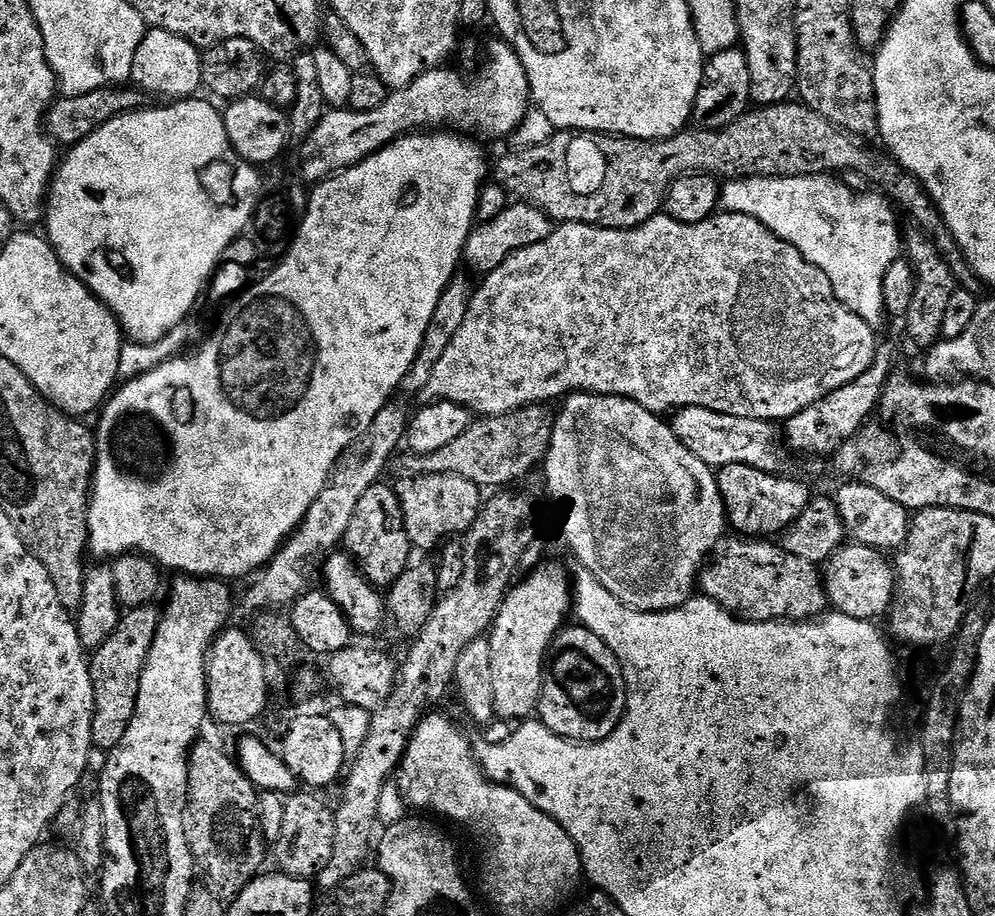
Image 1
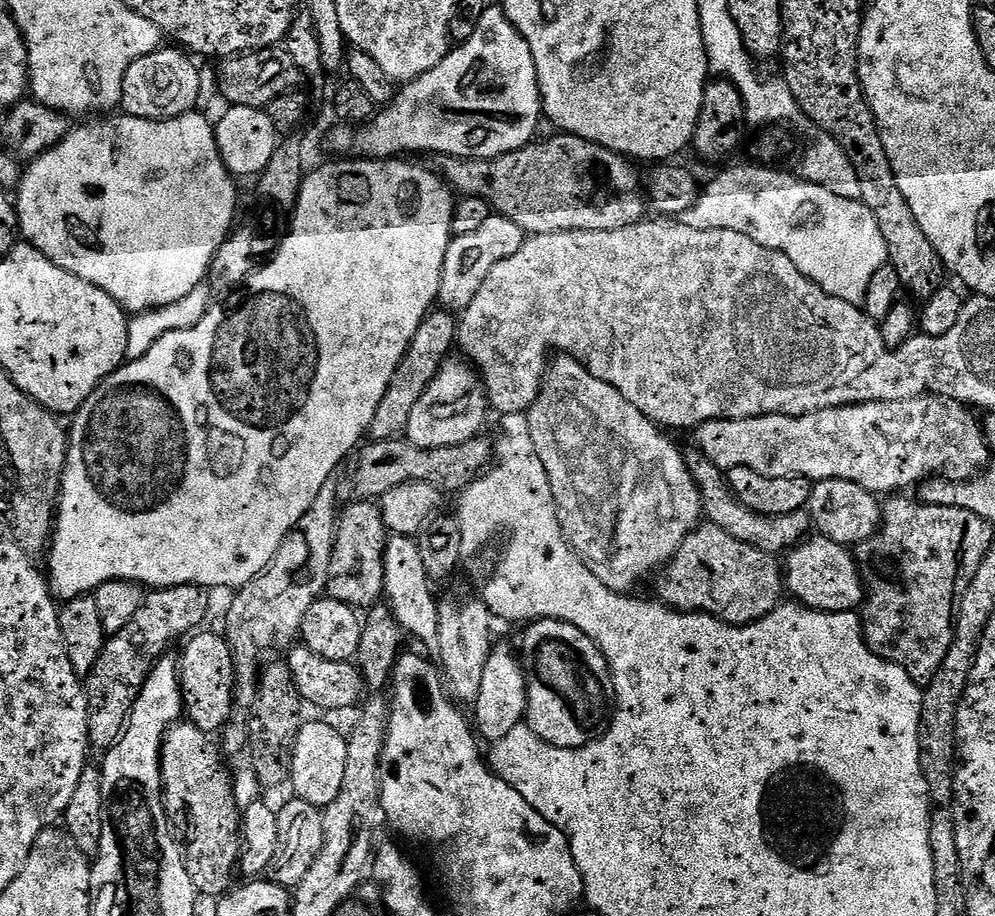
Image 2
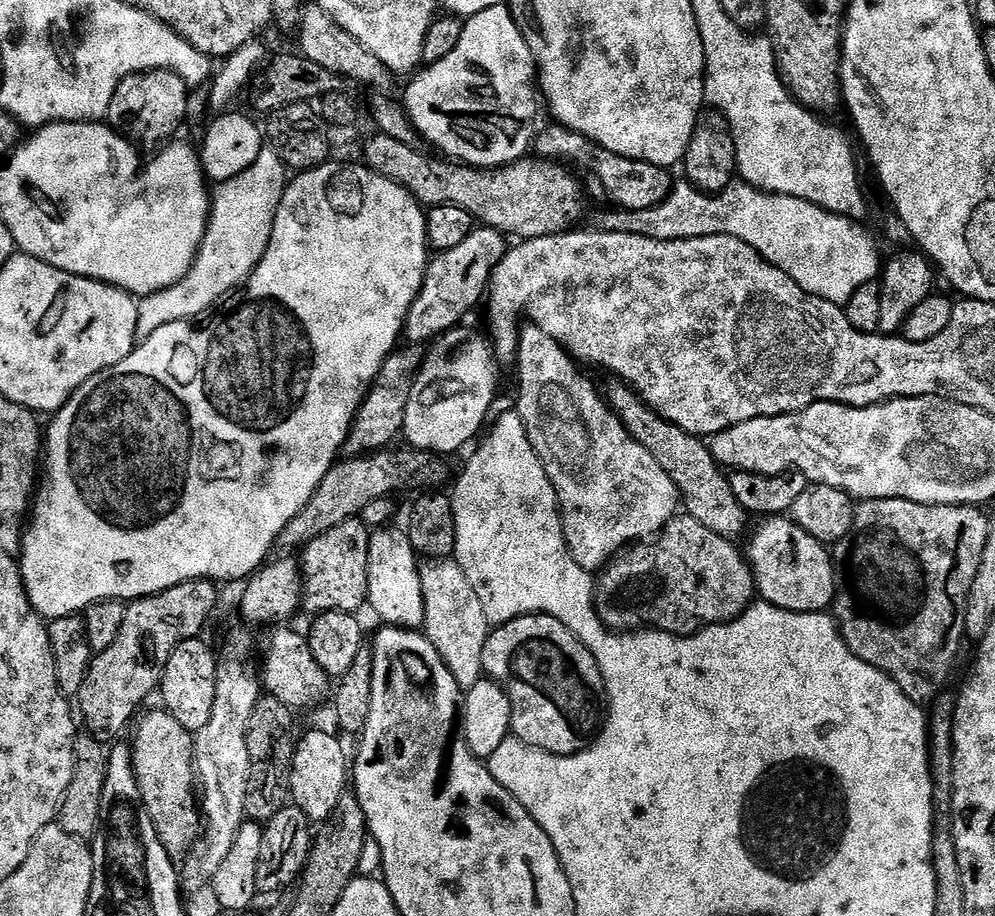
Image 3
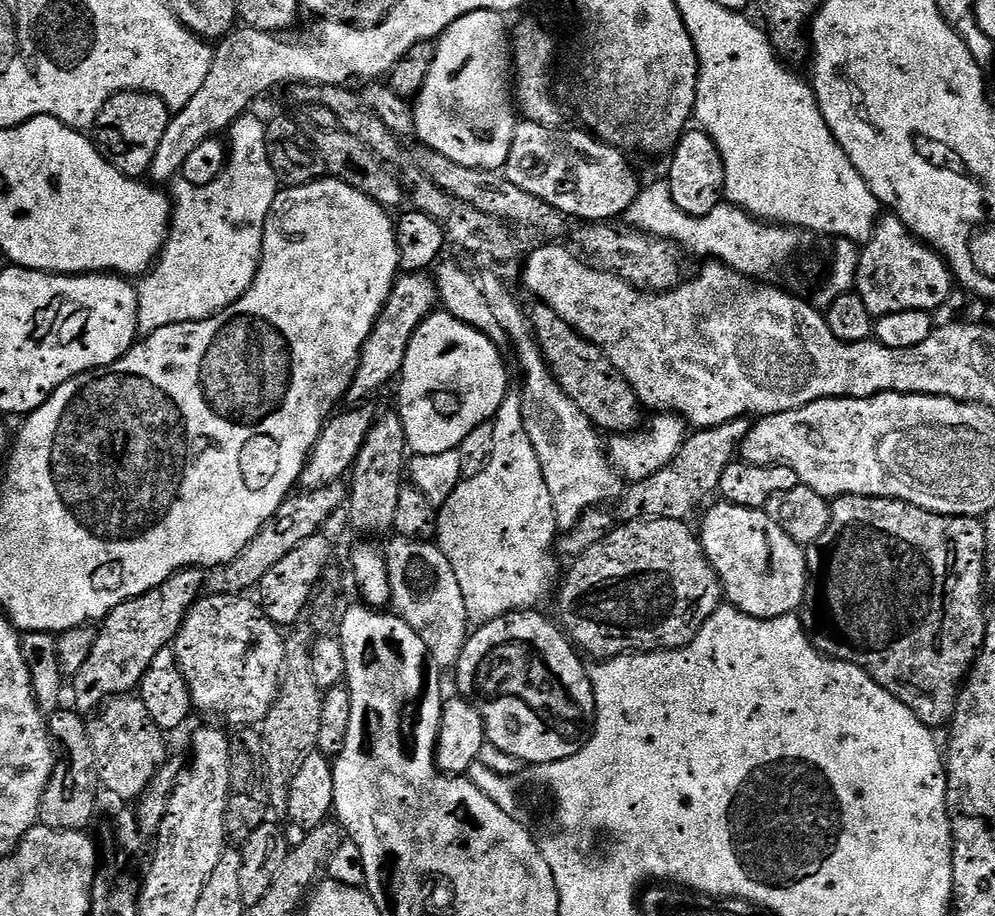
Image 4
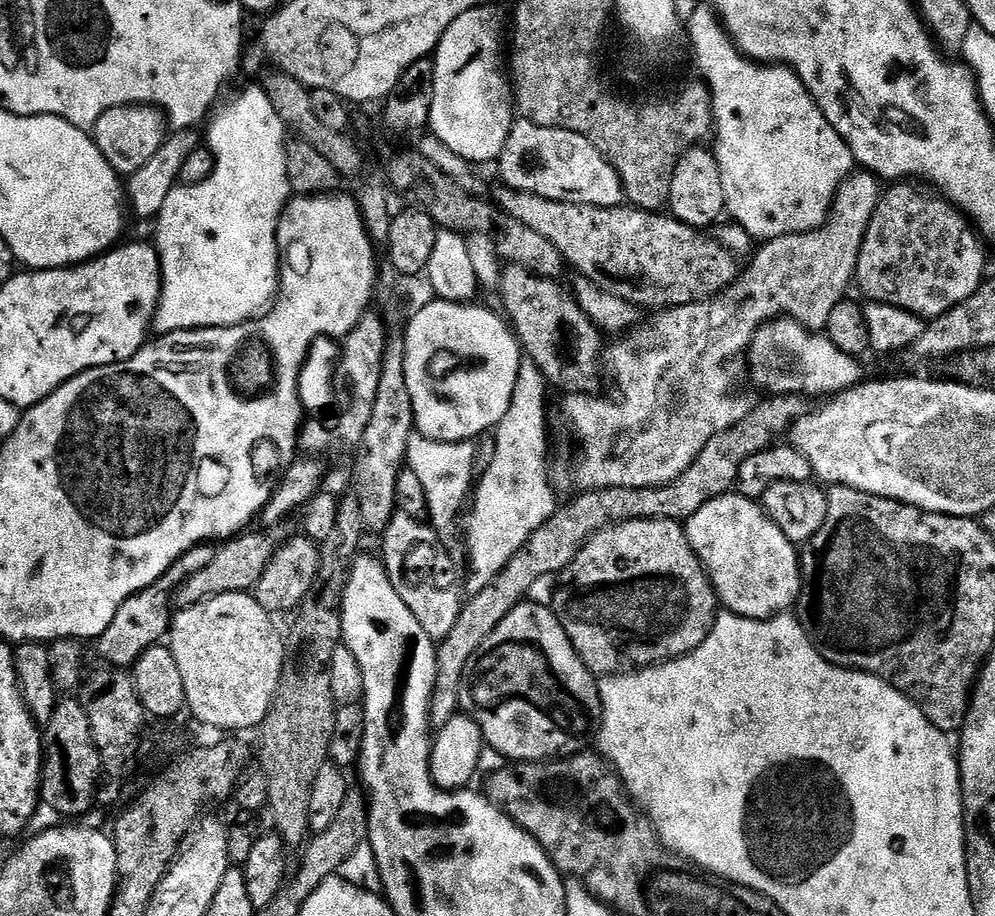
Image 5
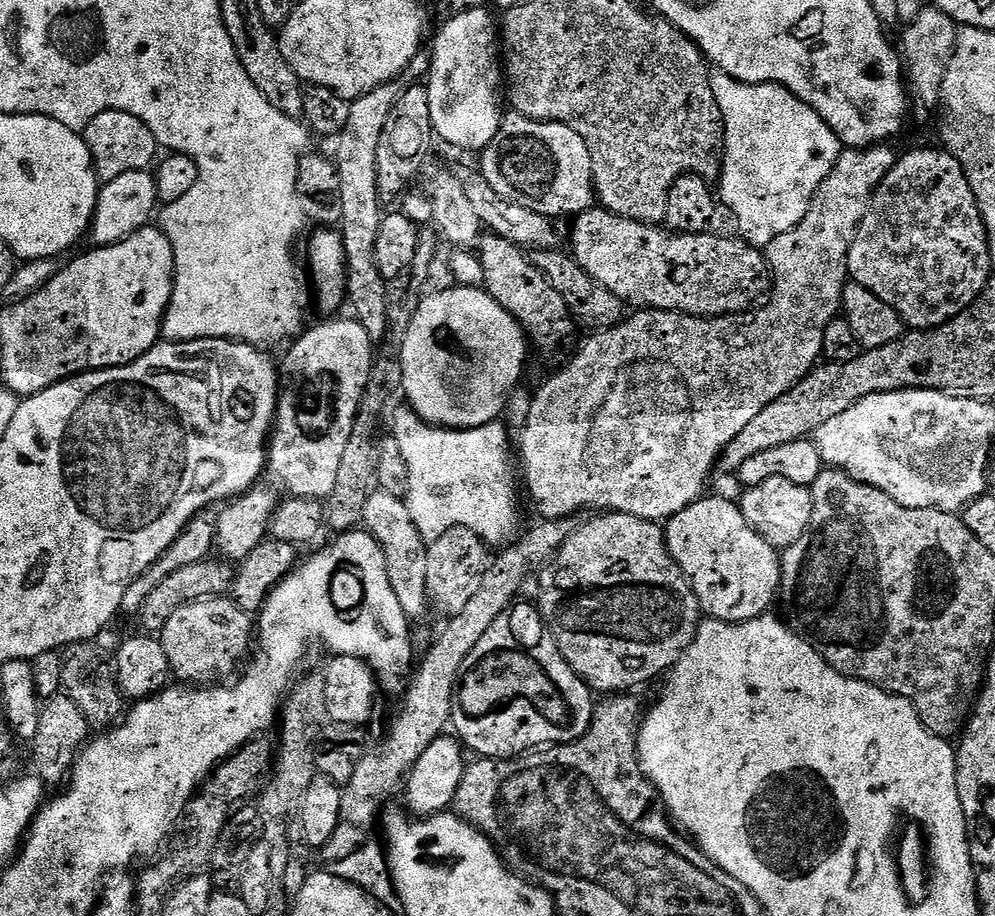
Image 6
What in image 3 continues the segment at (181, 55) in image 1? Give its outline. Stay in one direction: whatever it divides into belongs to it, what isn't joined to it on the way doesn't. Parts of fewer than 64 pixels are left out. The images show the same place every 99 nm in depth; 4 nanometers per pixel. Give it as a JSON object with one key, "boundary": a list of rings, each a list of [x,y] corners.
{"boundary":[[[165,68],[136,72],[120,83],[118,90],[114,90],[114,98],[110,98],[108,107],[107,123],[129,140],[141,145],[159,145],[171,141],[175,137],[172,135],[179,130],[180,123],[188,116],[188,92],[189,84],[177,72]]]}

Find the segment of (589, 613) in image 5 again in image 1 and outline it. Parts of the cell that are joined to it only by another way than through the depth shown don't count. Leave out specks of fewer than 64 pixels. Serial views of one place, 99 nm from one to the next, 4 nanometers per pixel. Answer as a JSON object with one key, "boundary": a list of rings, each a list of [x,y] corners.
{"boundary":[[[725,538],[720,541],[710,563],[698,577],[698,588],[708,599],[718,602],[737,620],[748,620],[751,624],[761,624],[771,620],[781,622],[807,622],[825,615],[829,607],[828,589],[817,565],[794,558],[783,546],[764,538]]]}

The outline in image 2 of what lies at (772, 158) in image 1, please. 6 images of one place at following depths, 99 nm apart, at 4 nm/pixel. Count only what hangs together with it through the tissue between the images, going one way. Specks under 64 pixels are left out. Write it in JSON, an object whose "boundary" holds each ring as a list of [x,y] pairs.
{"boundary":[[[557,134],[551,138],[540,138],[493,160],[461,160],[459,156],[438,155],[433,155],[431,160],[431,167],[443,176],[449,188],[460,196],[482,198],[495,215],[518,222],[524,233],[533,236],[574,230],[622,230],[639,224],[646,216],[646,192],[642,187],[642,176],[640,180],[639,174],[632,169],[633,161],[577,136]]]}

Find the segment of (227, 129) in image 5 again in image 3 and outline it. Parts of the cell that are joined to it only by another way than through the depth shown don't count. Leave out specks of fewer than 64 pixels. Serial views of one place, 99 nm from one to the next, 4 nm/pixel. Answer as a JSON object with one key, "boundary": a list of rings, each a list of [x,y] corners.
{"boundary":[[[245,174],[237,176],[235,180],[227,180],[225,184],[215,185],[211,193],[212,212],[208,215],[208,229],[202,238],[192,269],[174,286],[139,301],[136,334],[140,340],[150,338],[154,330],[170,322],[189,320],[215,309],[222,298],[239,289],[252,275],[268,248],[276,211],[285,189],[283,183],[276,184],[273,188],[259,188],[252,184],[252,178]]]}

